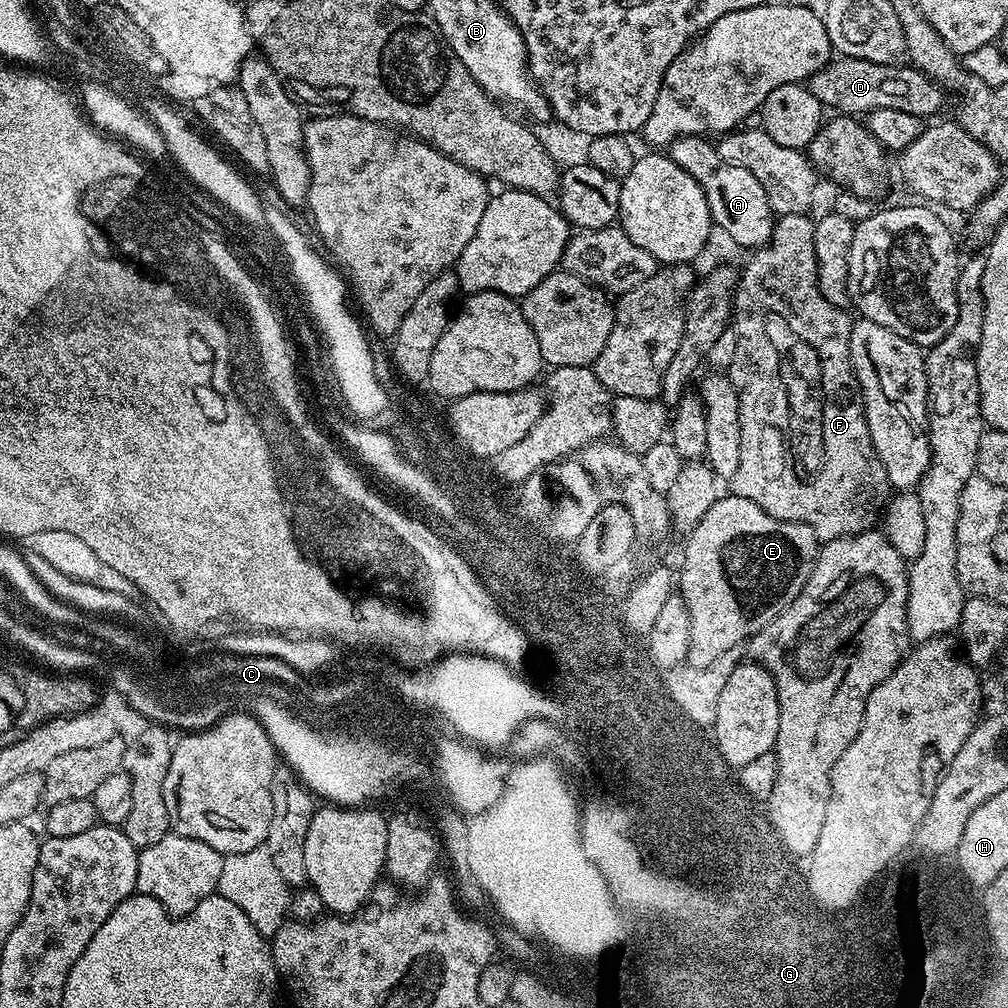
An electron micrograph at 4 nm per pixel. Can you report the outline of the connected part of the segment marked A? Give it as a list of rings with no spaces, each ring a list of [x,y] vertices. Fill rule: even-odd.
[[[681,136],[679,140],[667,145],[666,155],[706,194],[708,209],[712,215],[713,225],[720,228],[736,244],[741,244],[747,250],[755,250],[764,247],[772,239],[774,225],[774,213],[770,202],[766,198],[766,190],[750,170],[742,170],[742,166],[734,166],[726,162],[726,158],[720,156],[719,147],[711,144],[711,139],[704,136]]]

